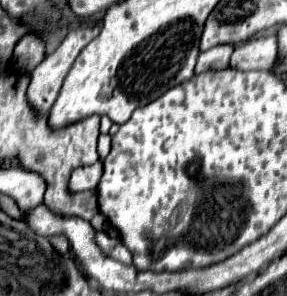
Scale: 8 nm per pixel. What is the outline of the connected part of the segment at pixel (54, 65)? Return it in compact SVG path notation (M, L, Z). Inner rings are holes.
M76 28L70 30L64 42L48 54L34 70L28 86L28 100L36 112L46 112L56 102L64 76L70 72L74 60L88 42L98 36L100 28Z

